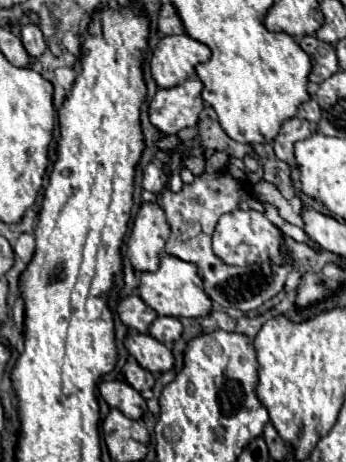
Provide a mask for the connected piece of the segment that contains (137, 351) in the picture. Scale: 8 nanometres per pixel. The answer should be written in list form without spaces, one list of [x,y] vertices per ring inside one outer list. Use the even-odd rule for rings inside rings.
[[[147,333],[129,335],[125,339],[125,347],[137,359],[137,363],[151,373],[163,373],[173,367],[171,351]]]

